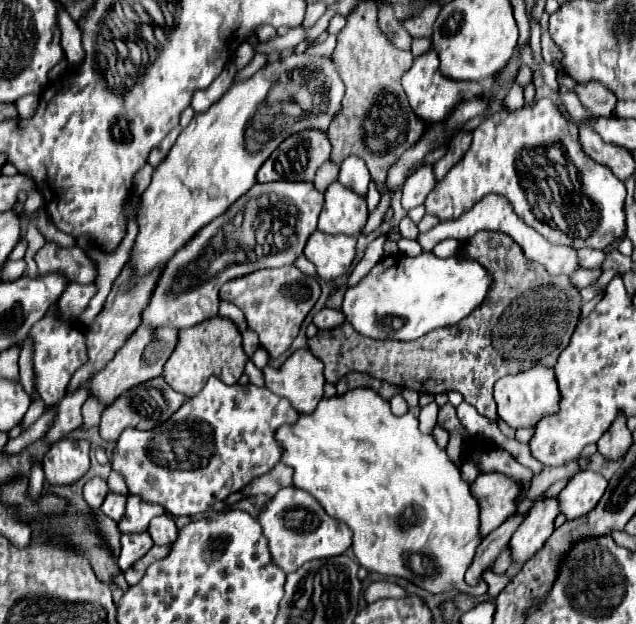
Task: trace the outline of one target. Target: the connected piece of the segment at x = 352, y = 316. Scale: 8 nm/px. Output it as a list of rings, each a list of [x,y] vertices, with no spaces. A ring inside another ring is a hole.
[[[424,252],[416,258],[410,256],[384,256],[356,286],[346,290],[342,312],[346,316],[346,322],[356,328],[358,334],[374,338],[374,340],[400,340],[410,342],[424,334],[428,334],[434,328],[440,326],[452,326],[460,322],[464,316],[468,316],[480,302],[484,300],[492,278],[488,272],[474,260],[458,260],[456,256],[450,258],[436,258],[432,252]]]

